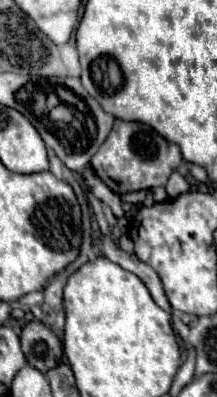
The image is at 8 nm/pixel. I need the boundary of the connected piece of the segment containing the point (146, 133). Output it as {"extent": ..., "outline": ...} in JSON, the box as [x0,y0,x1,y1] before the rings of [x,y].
{"extent":[92,120,182,196],"outline":[[[116,120],[108,140],[102,144],[100,152],[92,158],[92,168],[96,176],[118,196],[126,192],[148,190],[156,186],[166,186],[168,176],[180,166],[182,156],[180,148],[168,140],[164,140],[152,128],[138,122]]]}

